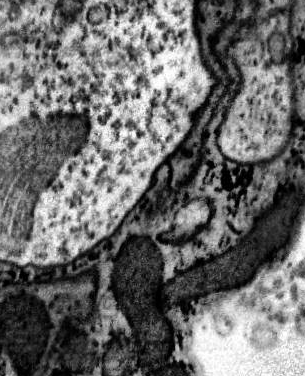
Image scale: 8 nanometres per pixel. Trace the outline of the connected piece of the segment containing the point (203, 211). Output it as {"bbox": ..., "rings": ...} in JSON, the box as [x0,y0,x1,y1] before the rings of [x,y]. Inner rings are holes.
{"bbox":[161,198,213,242],"rings":[[[195,198],[191,202],[187,202],[175,216],[173,220],[173,228],[169,232],[165,232],[161,238],[165,242],[185,242],[189,238],[193,238],[201,228],[205,228],[209,224],[213,210],[207,198]]]}

